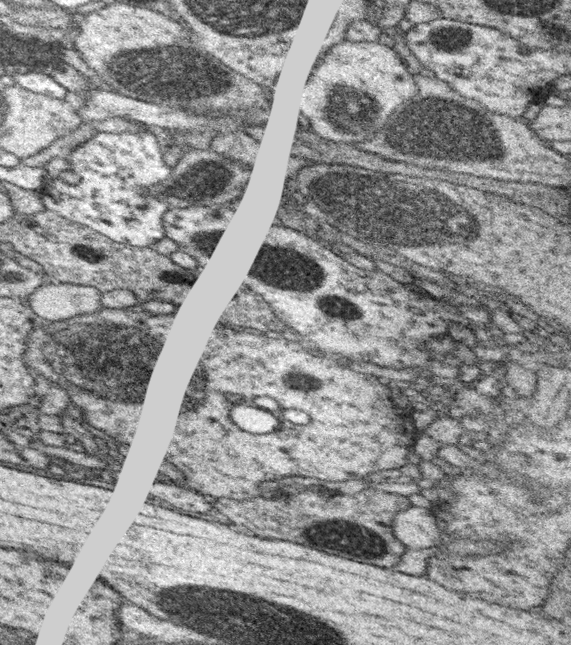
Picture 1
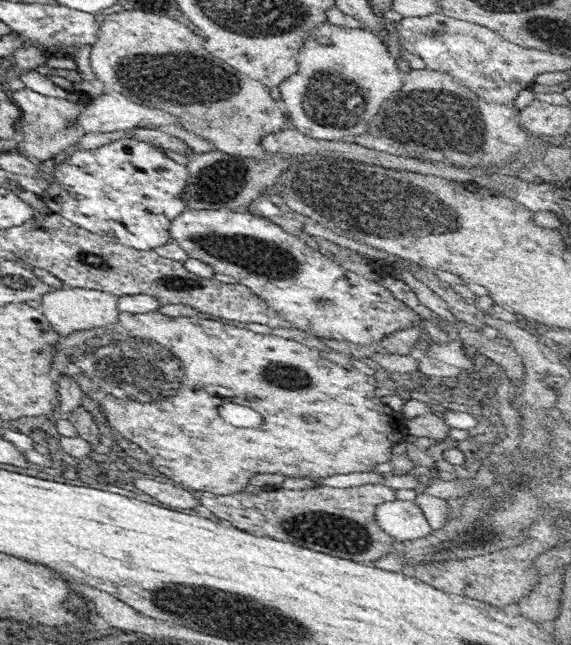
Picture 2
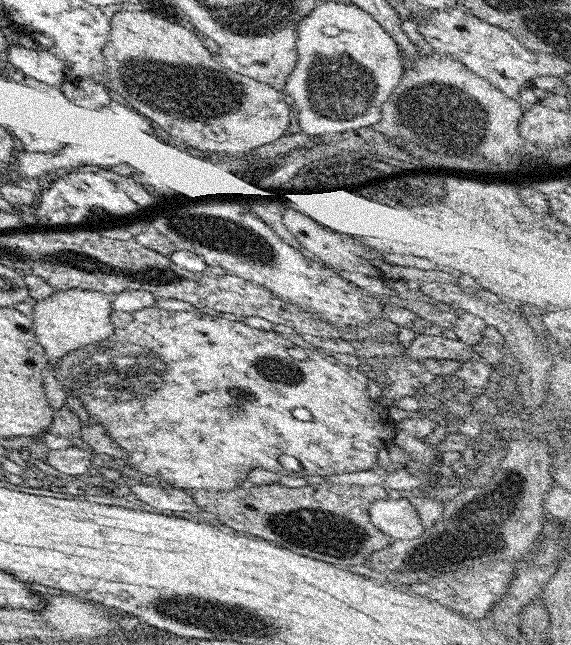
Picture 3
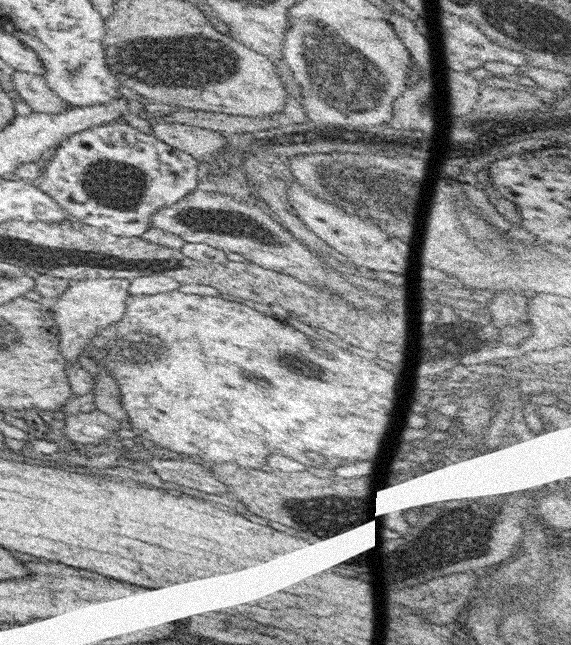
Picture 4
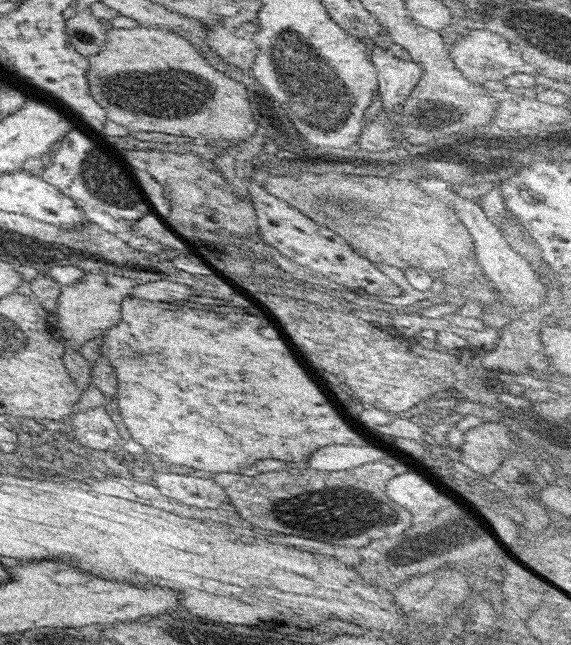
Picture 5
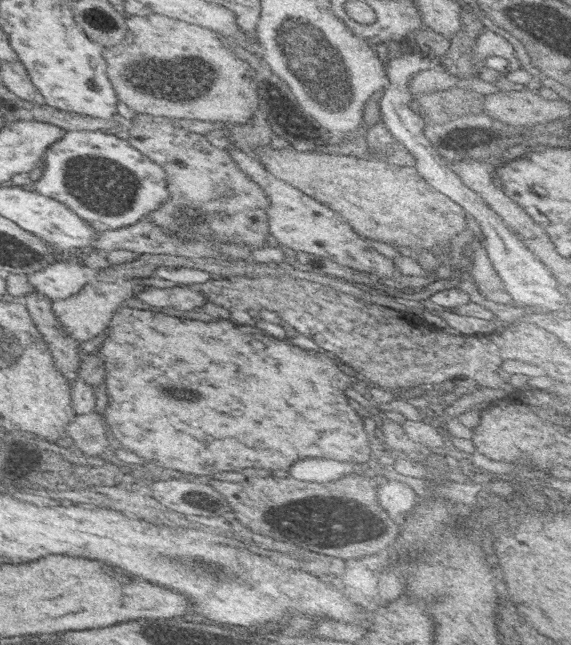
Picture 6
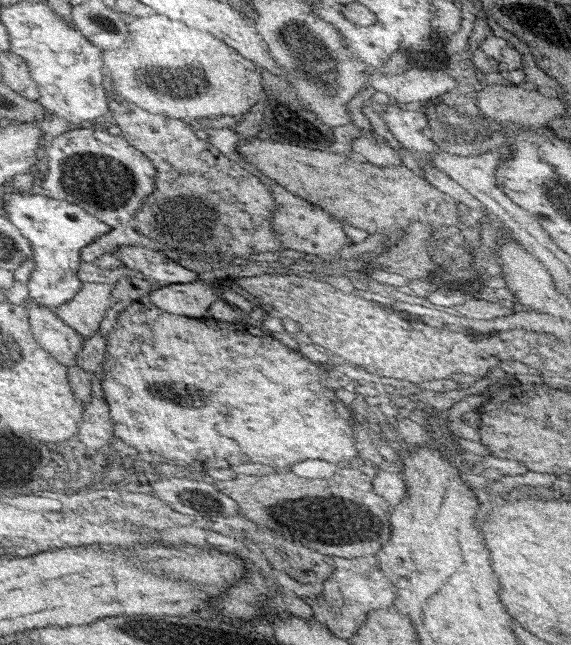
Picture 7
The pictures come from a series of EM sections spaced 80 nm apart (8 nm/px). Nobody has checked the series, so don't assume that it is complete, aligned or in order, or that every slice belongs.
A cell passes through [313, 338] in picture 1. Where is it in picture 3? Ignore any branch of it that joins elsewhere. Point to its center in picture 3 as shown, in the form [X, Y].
[219, 232]

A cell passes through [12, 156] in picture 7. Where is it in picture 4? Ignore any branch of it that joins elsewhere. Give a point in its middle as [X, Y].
[30, 138]

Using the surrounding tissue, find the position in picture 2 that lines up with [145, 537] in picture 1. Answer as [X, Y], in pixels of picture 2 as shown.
[132, 532]

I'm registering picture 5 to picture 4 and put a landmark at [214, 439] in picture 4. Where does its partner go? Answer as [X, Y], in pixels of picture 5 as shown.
[210, 455]

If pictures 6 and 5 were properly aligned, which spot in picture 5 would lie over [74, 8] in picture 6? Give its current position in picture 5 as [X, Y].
[59, 25]

